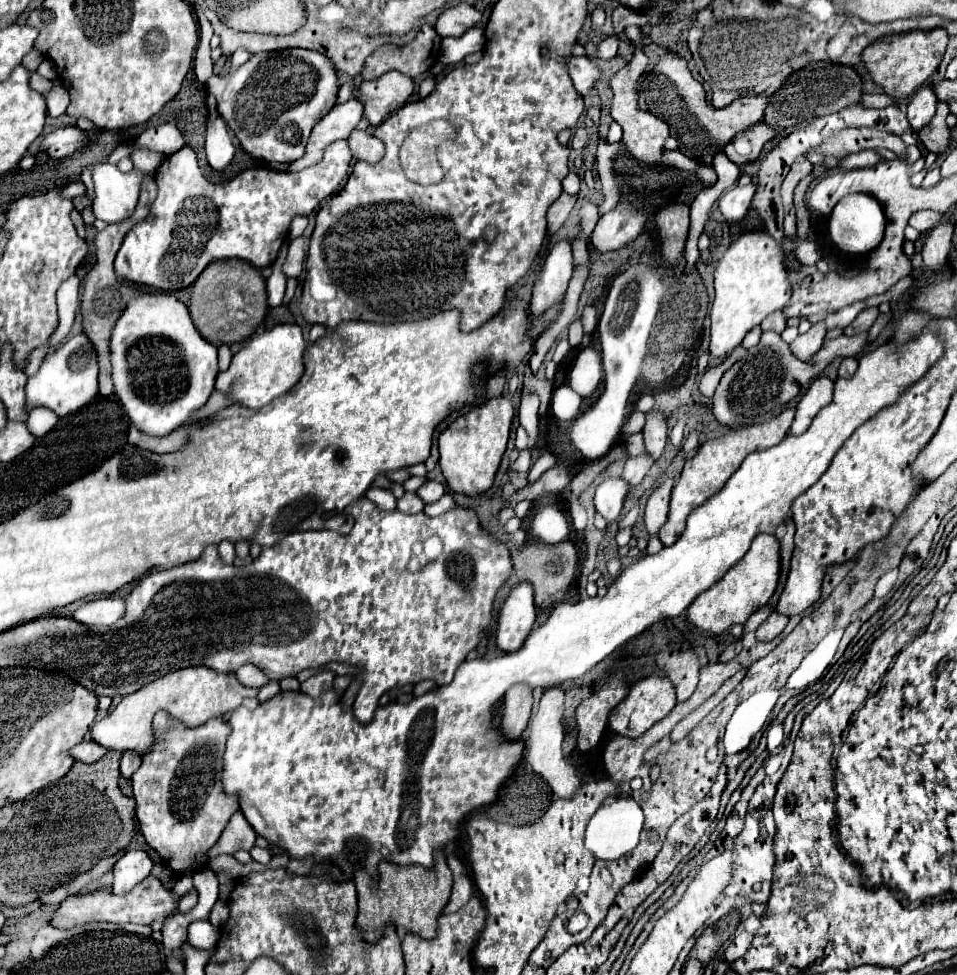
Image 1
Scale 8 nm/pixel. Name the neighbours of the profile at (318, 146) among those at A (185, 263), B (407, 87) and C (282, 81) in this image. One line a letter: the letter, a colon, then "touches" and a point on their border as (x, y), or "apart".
A: touches (322, 156)
B: touches (361, 104)
C: touches (309, 136)

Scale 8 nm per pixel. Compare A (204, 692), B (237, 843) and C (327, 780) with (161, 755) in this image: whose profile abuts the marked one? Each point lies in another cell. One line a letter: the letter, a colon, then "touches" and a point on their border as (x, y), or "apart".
A: touches (176, 719)
B: touches (220, 834)
C: touches (222, 768)

